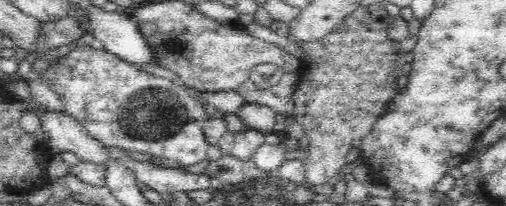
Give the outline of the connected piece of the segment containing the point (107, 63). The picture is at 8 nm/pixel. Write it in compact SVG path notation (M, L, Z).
M91 44L76 46L62 58L60 66L50 67L46 75L54 79L54 86L50 88L59 94L66 113L76 120L89 136L100 140L107 148L149 153L154 157L174 160L184 166L209 160L207 154L209 145L203 134L207 116L202 106L180 85L176 85L166 77L140 72L104 49L93 48Z

